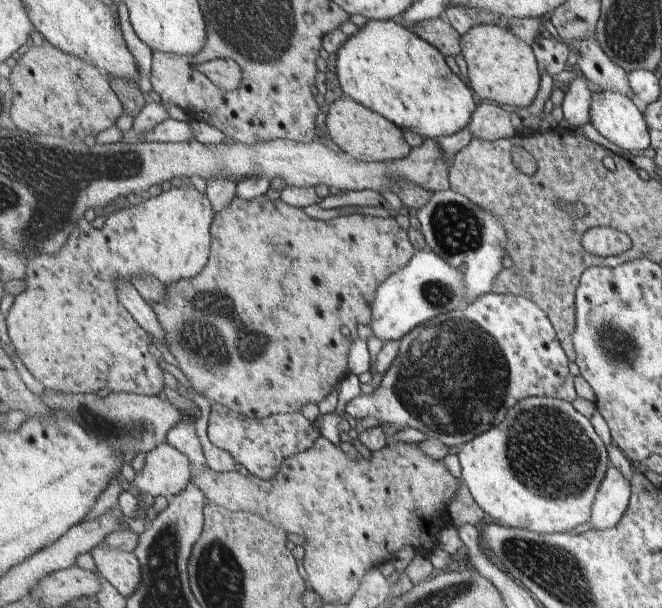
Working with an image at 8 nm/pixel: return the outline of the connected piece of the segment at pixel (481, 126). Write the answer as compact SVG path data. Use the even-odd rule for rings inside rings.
M487 102L478 106L469 126L475 137L496 141L514 137L521 132L521 118L507 112L498 103Z

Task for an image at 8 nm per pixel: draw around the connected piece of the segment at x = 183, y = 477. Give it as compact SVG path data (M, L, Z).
M163 442L147 454L144 467L136 476L136 485L153 497L174 497L193 480L193 462L190 456L175 445Z

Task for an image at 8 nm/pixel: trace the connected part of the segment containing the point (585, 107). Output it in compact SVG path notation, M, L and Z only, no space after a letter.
M578 72L562 98L562 117L574 128L589 122L592 91L588 84L587 78Z

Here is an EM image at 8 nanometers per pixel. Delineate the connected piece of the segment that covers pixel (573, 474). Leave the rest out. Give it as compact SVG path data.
M529 397L509 409L503 422L468 441L457 456L461 479L471 490L477 504L483 507L488 520L538 533L566 533L592 518L599 487L611 465L605 446L591 420L581 414L573 403L551 397Z

